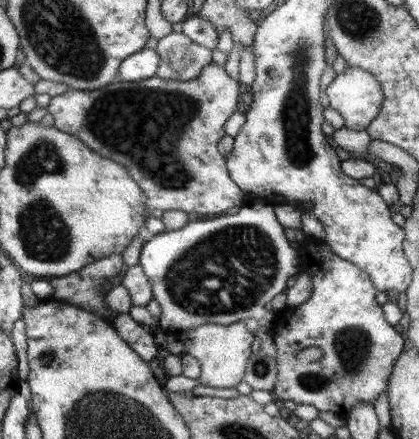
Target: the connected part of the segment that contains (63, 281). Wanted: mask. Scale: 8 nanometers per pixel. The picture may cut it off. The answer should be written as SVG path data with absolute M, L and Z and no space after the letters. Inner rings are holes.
M110 254L67 276L50 278L52 294L48 299L74 305L112 322L117 314L112 314L104 304L103 296L107 291L103 285L120 274L122 261L121 254Z

